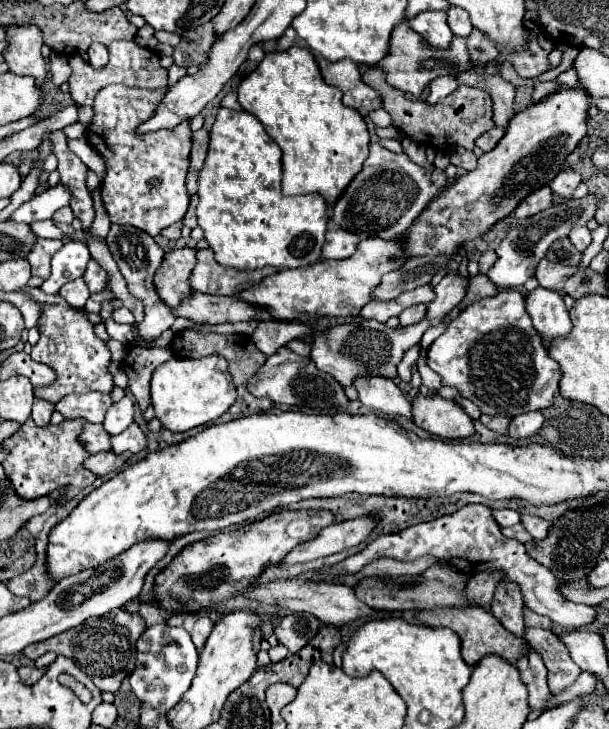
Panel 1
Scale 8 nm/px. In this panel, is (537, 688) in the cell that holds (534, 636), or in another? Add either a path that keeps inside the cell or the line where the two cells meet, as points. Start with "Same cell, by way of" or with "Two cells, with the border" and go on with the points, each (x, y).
Two cells, with the border (529, 647), (534, 648), (534, 650), (538, 652), (540, 656), (542, 656), (542, 660), (544, 661), (546, 668), (548, 669), (547, 683), (551, 695)

